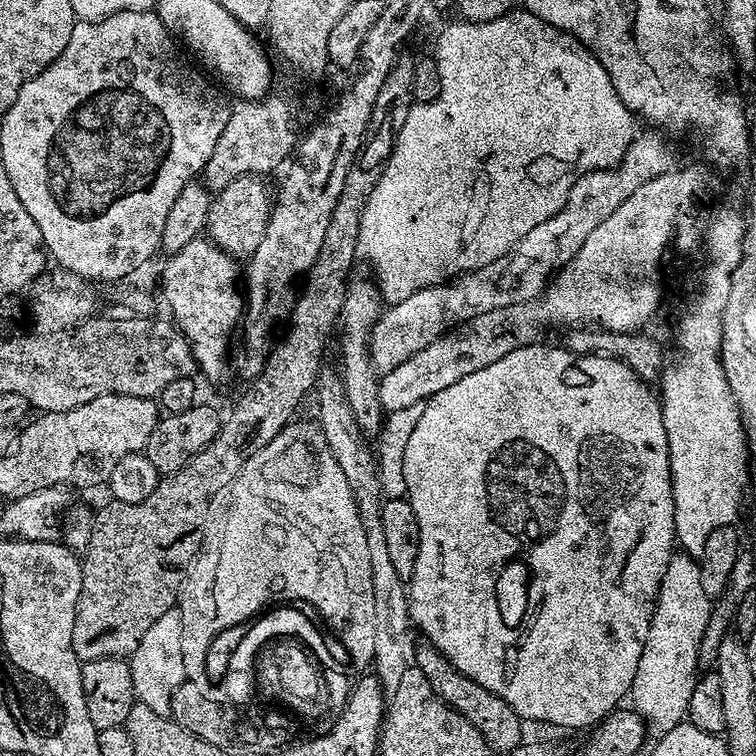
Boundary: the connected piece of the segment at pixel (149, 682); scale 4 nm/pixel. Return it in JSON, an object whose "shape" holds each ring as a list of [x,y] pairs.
{"shape":[[[179,607],[166,610],[166,614],[162,614],[162,618],[158,618],[158,622],[150,626],[150,630],[146,630],[142,642],[138,642],[138,650],[132,652],[130,663],[137,701],[150,706],[154,714],[168,716],[171,713],[172,695],[186,679],[182,662],[182,622]]]}

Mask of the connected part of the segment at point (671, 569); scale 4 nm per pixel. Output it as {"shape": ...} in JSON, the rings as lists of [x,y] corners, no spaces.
{"shape":[[[674,554],[670,558],[670,566],[666,566],[666,574],[662,574],[660,589],[656,595],[656,608],[650,618],[648,633],[644,639],[642,658],[638,658],[638,674],[634,674],[634,682],[630,693],[631,707],[639,714],[646,725],[646,732],[652,738],[659,738],[674,730],[688,715],[690,694],[694,694],[694,686],[698,679],[699,642],[706,632],[708,618],[713,608],[713,597],[706,594],[700,577],[700,565],[687,554]]]}

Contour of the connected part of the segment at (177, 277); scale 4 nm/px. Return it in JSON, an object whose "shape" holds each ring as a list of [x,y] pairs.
{"shape":[[[201,238],[186,242],[182,250],[167,257],[160,272],[160,288],[172,307],[174,321],[196,360],[196,367],[212,380],[220,380],[230,372],[230,344],[228,335],[232,327],[241,323],[246,311],[246,300],[242,288],[236,285],[242,272],[236,269],[237,261],[212,240]]]}

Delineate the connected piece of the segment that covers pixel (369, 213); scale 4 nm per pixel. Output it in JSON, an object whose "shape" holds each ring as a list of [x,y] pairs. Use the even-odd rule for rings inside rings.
{"shape":[[[509,10],[492,20],[459,23],[442,29],[436,40],[434,59],[440,75],[440,93],[436,100],[413,103],[403,113],[396,128],[392,153],[379,169],[376,185],[370,190],[361,212],[356,247],[359,255],[363,259],[365,256],[372,263],[379,295],[388,304],[397,304],[402,298],[410,298],[410,294],[420,288],[442,284],[453,276],[461,276],[463,272],[472,272],[475,268],[486,266],[494,262],[494,258],[502,258],[502,254],[506,254],[506,250],[510,250],[514,242],[522,238],[522,234],[546,222],[546,218],[559,212],[568,203],[569,184],[573,183],[575,173],[581,172],[581,169],[615,168],[627,154],[638,132],[632,111],[622,102],[622,98],[618,98],[602,62],[598,62],[590,49],[575,40],[569,32],[558,30],[542,18],[523,10]]]}

